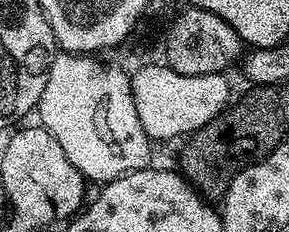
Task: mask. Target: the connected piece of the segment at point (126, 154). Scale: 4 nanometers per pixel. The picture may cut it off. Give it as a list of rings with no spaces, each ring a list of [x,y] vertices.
[[[56,52],[51,58],[51,70],[49,79],[45,83],[45,91],[41,95],[37,106],[37,114],[41,120],[42,128],[48,129],[61,143],[61,151],[77,167],[77,171],[88,182],[99,181],[106,183],[115,181],[118,177],[124,177],[135,169],[148,168],[147,145],[149,138],[142,129],[141,121],[138,119],[137,110],[134,106],[134,97],[131,94],[131,77],[115,65],[106,65],[91,55],[80,55],[78,53]]]

